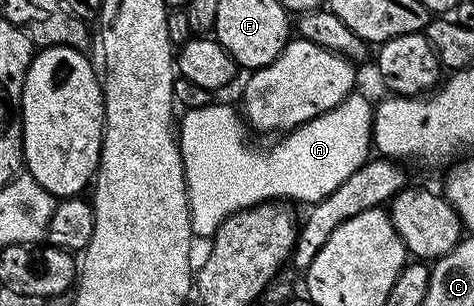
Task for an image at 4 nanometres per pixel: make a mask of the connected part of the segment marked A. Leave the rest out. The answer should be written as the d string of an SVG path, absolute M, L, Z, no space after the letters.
M360 91L353 92L341 105L336 105L330 111L326 111L322 115L318 115L314 119L310 119L306 123L302 123L296 129L289 129L287 133L283 134L272 146L267 149L264 145L255 145L254 142L248 138L250 134L249 126L246 124L243 116L239 112L236 113L228 105L219 105L213 103L206 107L198 107L197 109L189 109L183 115L184 118L179 118L178 121L178 140L180 142L180 154L184 160L184 175L190 179L190 212L192 214L192 232L197 238L205 237L211 239L215 232L218 231L219 225L228 217L234 215L236 212L242 212L244 209L253 208L258 204L264 202L279 202L283 199L288 203L295 203L294 201L305 201L305 206L311 207L317 201L326 199L326 195L330 195L330 191L334 191L334 187L338 187L338 183L343 183L344 180L354 175L354 171L358 171L358 167L362 167L370 160L370 154L373 152L374 146L372 143L372 114L374 112L373 102L368 102L366 98L360 94Z

